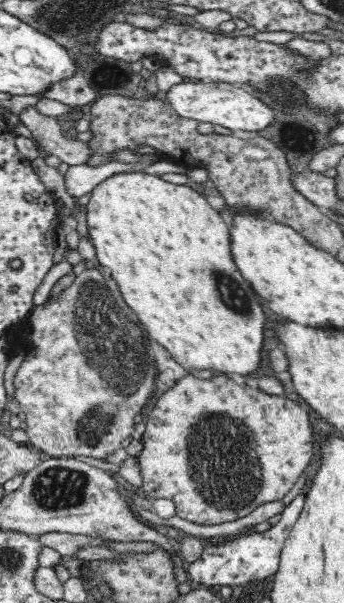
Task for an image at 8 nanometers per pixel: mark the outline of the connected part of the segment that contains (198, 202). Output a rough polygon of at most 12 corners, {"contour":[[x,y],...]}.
{"contour":[[97,184],[88,237],[187,371],[251,375],[265,315],[191,184]]}

